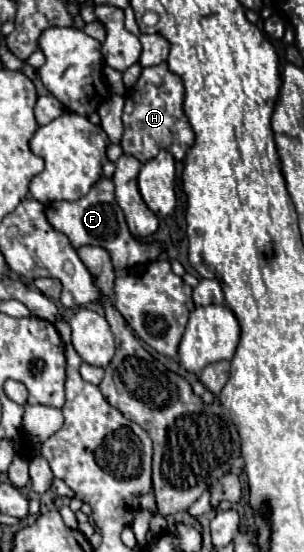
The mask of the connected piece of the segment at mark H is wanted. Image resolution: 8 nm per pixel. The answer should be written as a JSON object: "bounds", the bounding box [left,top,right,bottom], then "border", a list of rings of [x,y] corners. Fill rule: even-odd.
{"bounds":[121,62,195,162],"border":[[[165,62],[143,68],[139,80],[127,90],[123,124],[125,132],[121,138],[121,148],[125,154],[139,158],[139,162],[147,162],[155,158],[159,150],[171,150],[175,160],[185,160],[195,136],[183,114],[183,80],[173,74]]]}

